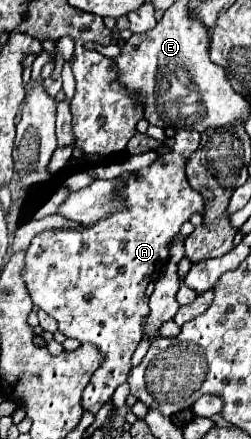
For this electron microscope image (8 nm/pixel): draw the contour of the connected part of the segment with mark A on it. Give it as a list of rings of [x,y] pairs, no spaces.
[[[195,130],[177,131],[171,151],[159,155],[149,167],[133,173],[133,179],[125,183],[125,203],[129,203],[125,211],[119,211],[119,215],[111,215],[109,219],[101,219],[101,223],[89,227],[43,231],[31,241],[25,253],[21,275],[33,305],[53,317],[65,337],[77,339],[79,343],[93,343],[105,357],[103,365],[95,371],[87,389],[83,391],[83,411],[95,415],[111,399],[113,391],[125,383],[131,371],[131,357],[143,337],[145,315],[149,315],[149,295],[153,293],[161,267],[165,267],[169,261],[169,243],[193,213],[203,211],[203,197],[189,187],[185,177],[187,159],[198,149],[200,141],[201,135]]]

